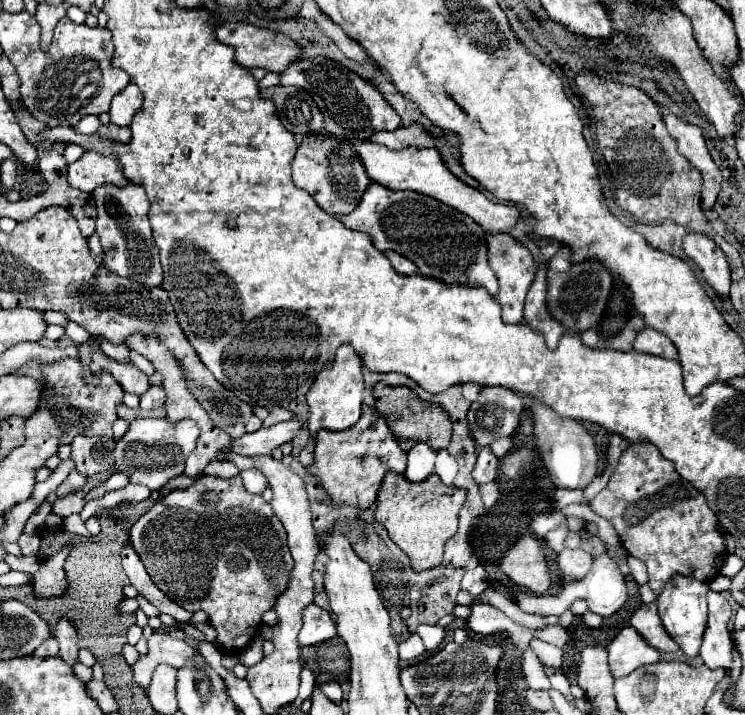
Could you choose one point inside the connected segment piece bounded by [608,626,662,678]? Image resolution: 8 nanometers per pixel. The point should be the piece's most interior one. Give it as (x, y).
(628, 650)

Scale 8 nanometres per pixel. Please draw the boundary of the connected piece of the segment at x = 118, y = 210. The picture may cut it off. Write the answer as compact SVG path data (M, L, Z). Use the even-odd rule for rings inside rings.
M102 184L92 192L96 202L96 230L106 252L106 264L112 272L132 278L138 284L160 286L162 266L158 260L158 248L152 238L152 228L148 220L148 198L142 184L126 184L124 188L116 184Z

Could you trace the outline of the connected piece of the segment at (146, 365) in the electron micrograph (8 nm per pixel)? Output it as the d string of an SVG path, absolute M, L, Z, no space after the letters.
M131 350L129 352L129 358L138 369L140 369L142 372L144 372L146 375L152 375L155 370L150 364L150 361L144 358L141 354Z

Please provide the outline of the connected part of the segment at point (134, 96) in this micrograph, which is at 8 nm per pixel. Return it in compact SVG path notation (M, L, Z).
M130 82L122 92L118 92L110 104L110 122L118 126L130 126L134 114L142 108L142 92L134 82Z

